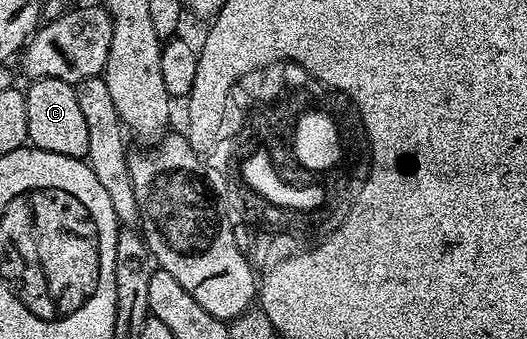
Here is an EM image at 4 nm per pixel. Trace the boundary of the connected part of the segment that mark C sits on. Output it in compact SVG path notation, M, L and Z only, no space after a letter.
M38 78L29 86L24 95L28 142L37 150L83 159L88 153L90 132L86 132L86 116L78 105L75 85L66 80Z

